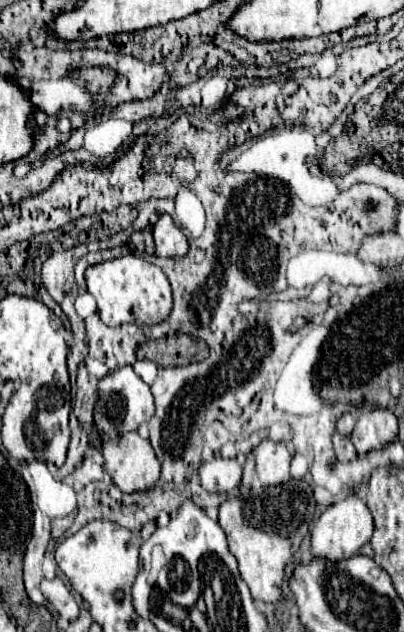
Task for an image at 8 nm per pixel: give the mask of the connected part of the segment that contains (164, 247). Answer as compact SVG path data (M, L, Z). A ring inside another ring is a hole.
M163 214L157 224L153 226L157 256L163 258L183 258L189 252L187 236L181 232L181 228L173 222L169 214Z

